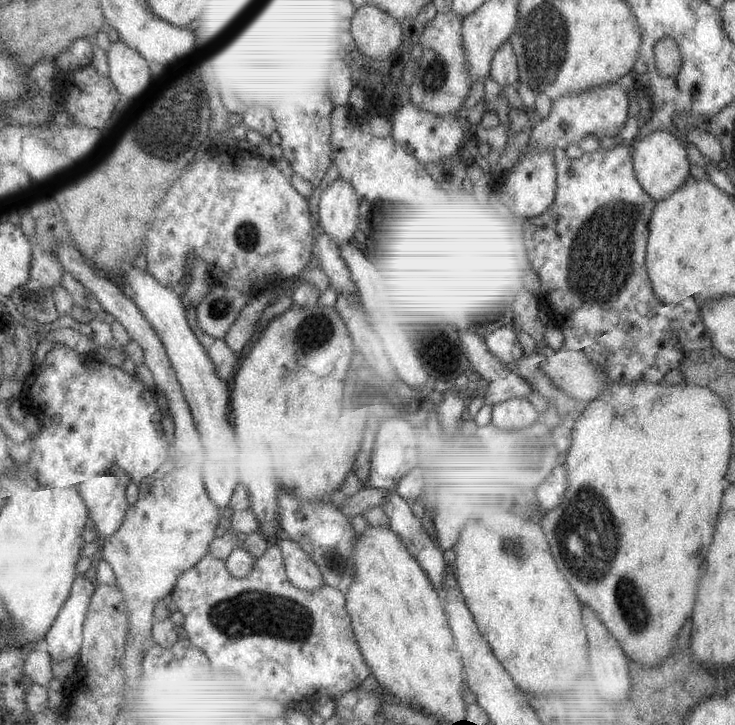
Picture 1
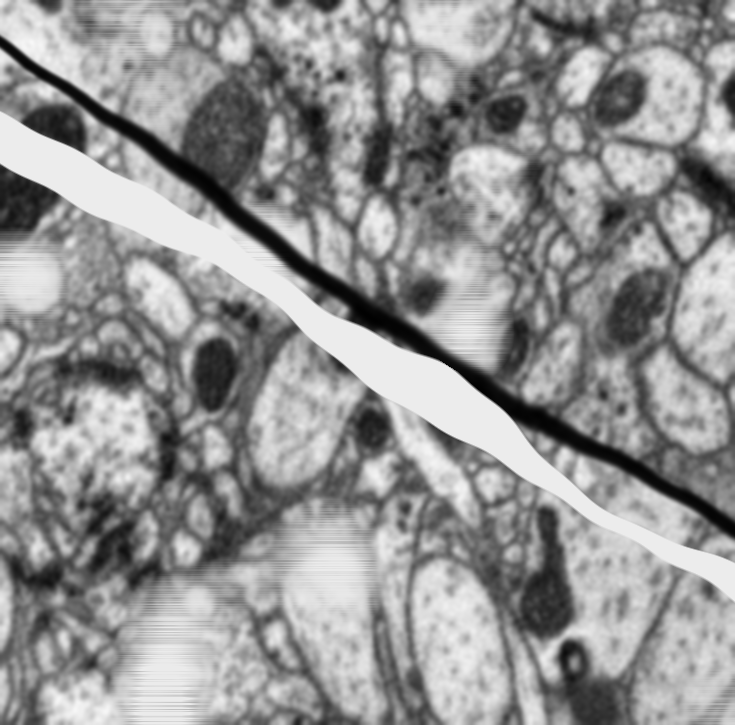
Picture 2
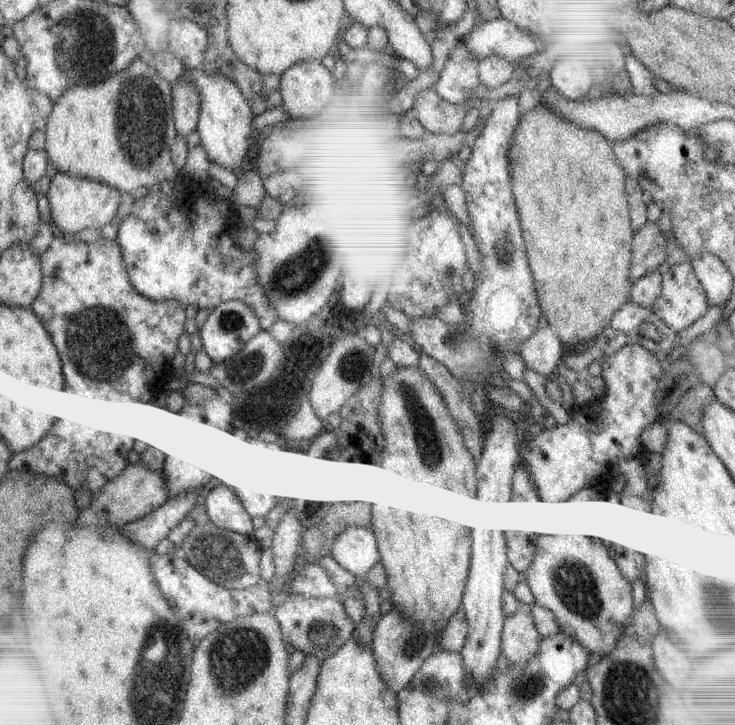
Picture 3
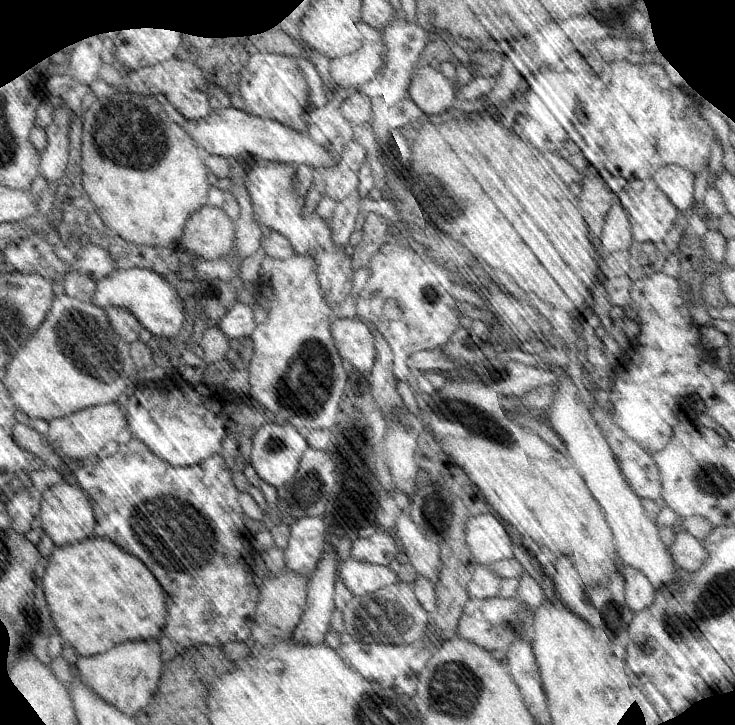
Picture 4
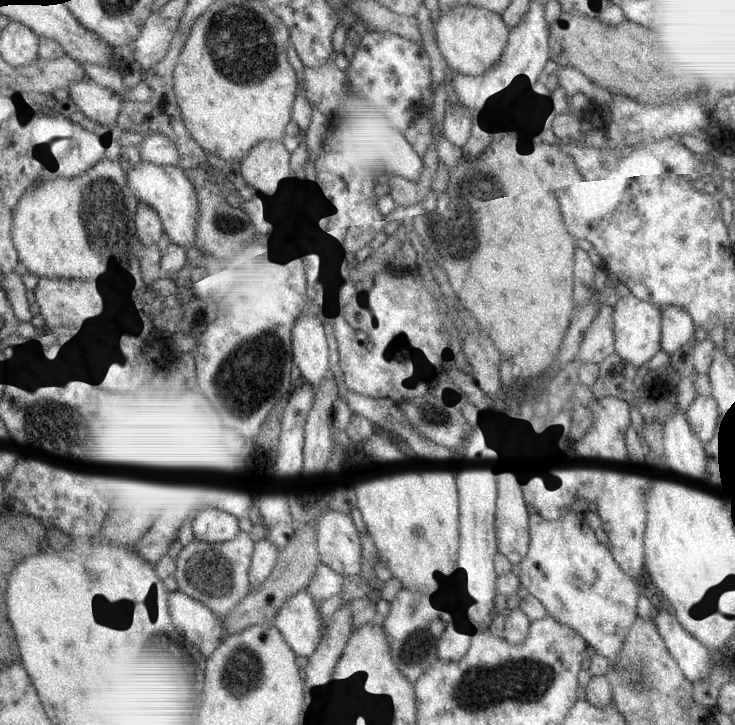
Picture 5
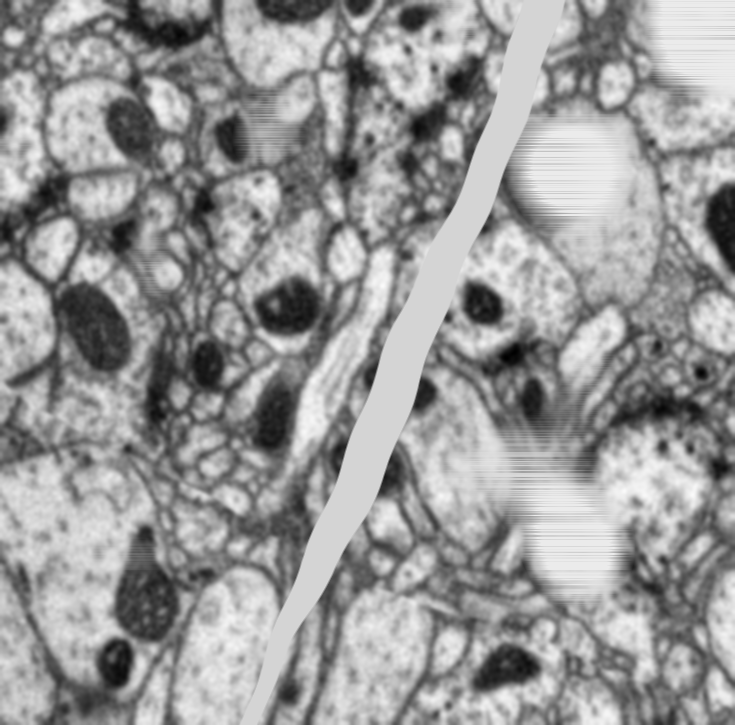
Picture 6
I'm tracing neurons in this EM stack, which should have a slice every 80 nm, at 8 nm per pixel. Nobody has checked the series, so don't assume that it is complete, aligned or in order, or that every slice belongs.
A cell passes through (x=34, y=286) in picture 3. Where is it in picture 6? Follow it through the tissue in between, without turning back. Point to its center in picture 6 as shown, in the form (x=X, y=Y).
(x=52, y=243)

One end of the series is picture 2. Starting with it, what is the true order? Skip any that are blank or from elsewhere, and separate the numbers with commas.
2, 6, 1, 5, 4, 3

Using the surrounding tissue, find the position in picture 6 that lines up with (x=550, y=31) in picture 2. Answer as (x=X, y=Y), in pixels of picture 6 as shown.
(x=190, y=52)

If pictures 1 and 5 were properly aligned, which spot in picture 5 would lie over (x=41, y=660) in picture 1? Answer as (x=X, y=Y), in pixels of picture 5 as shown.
(x=725, y=688)

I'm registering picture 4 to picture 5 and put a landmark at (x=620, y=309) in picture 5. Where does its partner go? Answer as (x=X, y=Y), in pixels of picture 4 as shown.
(x=625, y=197)

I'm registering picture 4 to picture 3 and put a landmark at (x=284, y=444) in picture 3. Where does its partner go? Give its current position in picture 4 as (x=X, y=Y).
(x=388, y=528)

